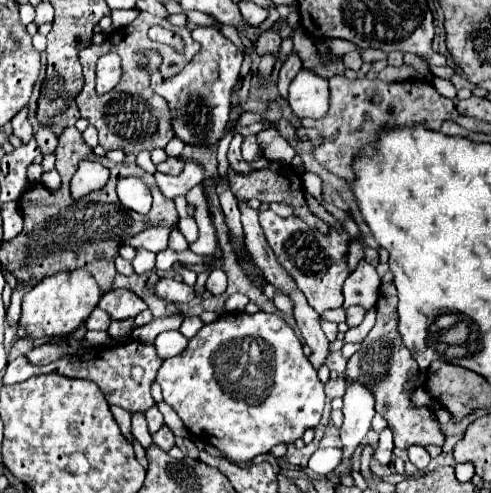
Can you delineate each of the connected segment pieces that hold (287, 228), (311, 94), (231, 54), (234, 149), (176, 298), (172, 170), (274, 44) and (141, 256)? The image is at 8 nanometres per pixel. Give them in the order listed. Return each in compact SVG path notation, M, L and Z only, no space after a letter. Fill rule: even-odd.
M272 210L260 212L260 226L264 230L264 236L270 244L270 248L276 254L276 260L280 260L282 268L296 280L298 288L308 298L308 304L316 308L316 312L324 312L330 308L340 308L344 304L342 284L348 276L346 256L348 256L348 236L336 234L334 228L330 228L330 234L324 236L316 230L310 230L298 216L282 218L274 214Z
M302 68L290 84L288 102L298 118L320 120L330 108L330 86L328 80Z
M196 26L192 30L192 38L202 44L196 58L178 76L162 80L162 86L156 86L154 92L172 104L172 128L176 128L176 136L180 140L186 144L214 144L226 128L230 114L230 92L240 76L244 54L216 28Z
M234 134L232 142L230 142L230 150L228 150L228 162L230 162L230 166L232 166L236 172L250 172L252 168L248 166L248 162L242 158L242 152L240 152L242 140L244 140L242 134Z
M160 278L160 282L156 284L156 294L174 304L188 304L192 298L195 298L195 290L192 286L178 282L174 278Z
M168 158L168 160L164 160L162 164L158 164L156 168L158 168L158 172L162 172L162 174L178 176L178 174L182 172L182 168L184 168L184 162L182 162L180 158Z
M270 28L270 30L266 30L264 34L260 34L260 38L258 38L258 42L256 42L256 52L258 52L260 56L266 54L266 52L278 54L280 40L282 40L280 32L278 32L276 28Z
M138 248L138 254L136 254L136 258L132 260L134 272L136 272L138 276L142 276L142 274L146 274L146 272L152 272L152 270L154 270L154 260L156 260L156 254L154 254L154 252L148 252L148 250L144 250L144 248Z

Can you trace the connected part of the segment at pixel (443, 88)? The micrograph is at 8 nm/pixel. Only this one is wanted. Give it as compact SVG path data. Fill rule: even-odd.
M434 78L432 84L438 93L446 98L454 99L457 95L457 89L450 82L450 80Z

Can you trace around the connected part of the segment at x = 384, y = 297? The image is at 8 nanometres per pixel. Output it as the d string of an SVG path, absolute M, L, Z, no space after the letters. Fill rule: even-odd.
M386 284L380 288L380 298L378 298L378 320L376 326L368 332L368 336L362 340L362 348L350 356L346 374L348 378L364 384L374 400L376 400L376 412L382 414L394 432L394 446L396 448L408 448L412 444L428 446L444 444L444 434L440 428L440 422L434 418L432 410L428 406L416 406L412 402L412 390L406 390L406 384L418 376L418 364L404 346L400 332L398 332L398 314L396 314L396 304L398 304L398 292L394 284Z

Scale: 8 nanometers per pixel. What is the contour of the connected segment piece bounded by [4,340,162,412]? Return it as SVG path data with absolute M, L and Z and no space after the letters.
M128 340L116 346L106 346L106 348L92 346L92 348L84 348L84 352L64 354L56 362L50 362L44 366L34 366L32 362L28 362L26 356L18 356L16 360L8 362L4 370L4 384L16 384L44 372L60 372L62 376L68 376L68 378L86 378L96 382L104 398L108 400L108 404L116 404L128 412L138 412L138 410L144 412L146 408L154 404L150 396L150 386L156 378L160 364L162 364L162 358L156 354L156 348L152 344L144 344L140 340Z

